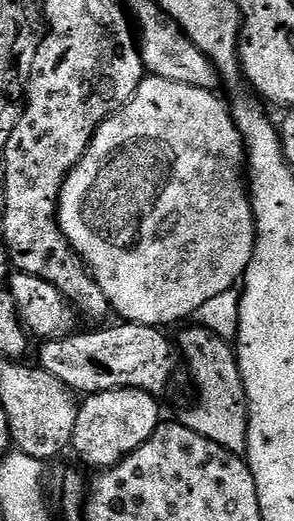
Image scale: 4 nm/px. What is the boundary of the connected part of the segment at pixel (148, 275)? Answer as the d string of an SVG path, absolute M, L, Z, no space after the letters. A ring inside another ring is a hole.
M147 76L139 84L139 88L135 92L135 96L129 103L112 114L105 123L95 132L95 136L89 145L89 151L81 157L81 163L73 169L65 178L65 183L61 189L61 201L57 207L57 218L61 221L61 230L67 236L67 240L73 245L73 250L77 255L84 260L90 272L93 274L94 280L99 284L99 288L103 288L103 296L107 296L109 305L114 315L118 314L118 319L126 322L134 322L135 324L143 324L144 326L155 326L158 328L169 328L172 322L184 323L186 320L192 319L195 312L199 312L199 307L202 304L207 304L207 300L215 300L215 296L219 296L219 292L227 292L234 289L244 279L247 268L253 259L253 249L257 243L257 221L253 218L253 204L251 201L251 190L247 185L247 151L245 141L241 139L239 128L233 119L233 111L221 98L216 98L218 95L211 90L203 88L191 88L191 84L175 84L175 80L163 80L162 78L154 78Z

